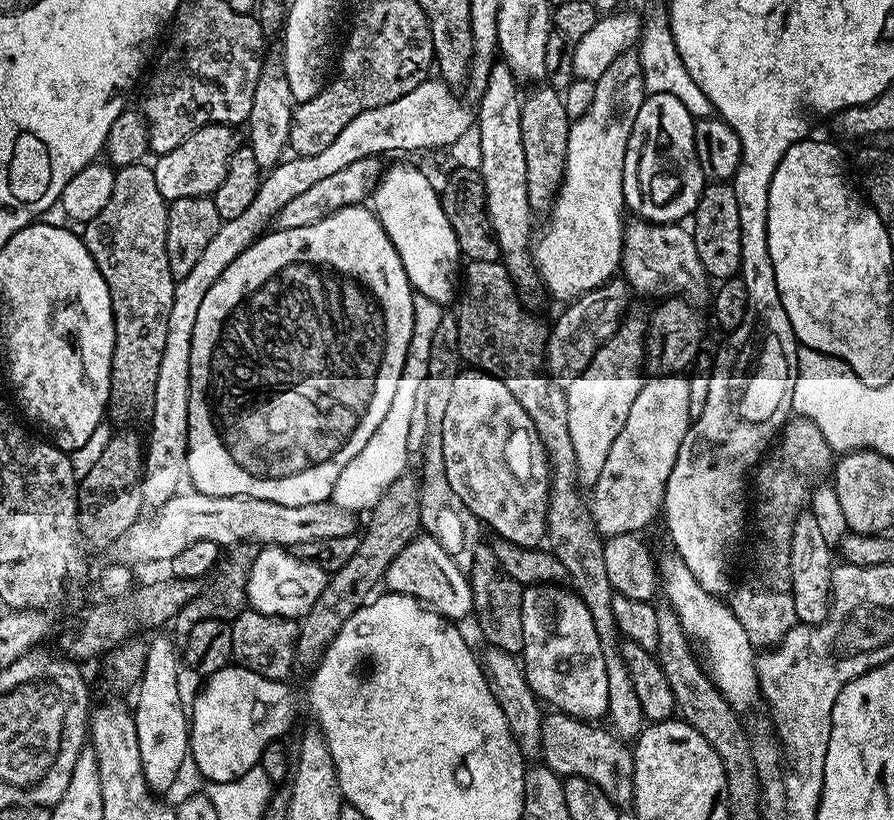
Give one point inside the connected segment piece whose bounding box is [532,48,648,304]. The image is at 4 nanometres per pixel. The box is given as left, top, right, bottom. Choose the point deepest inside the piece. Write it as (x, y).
(581, 250)

